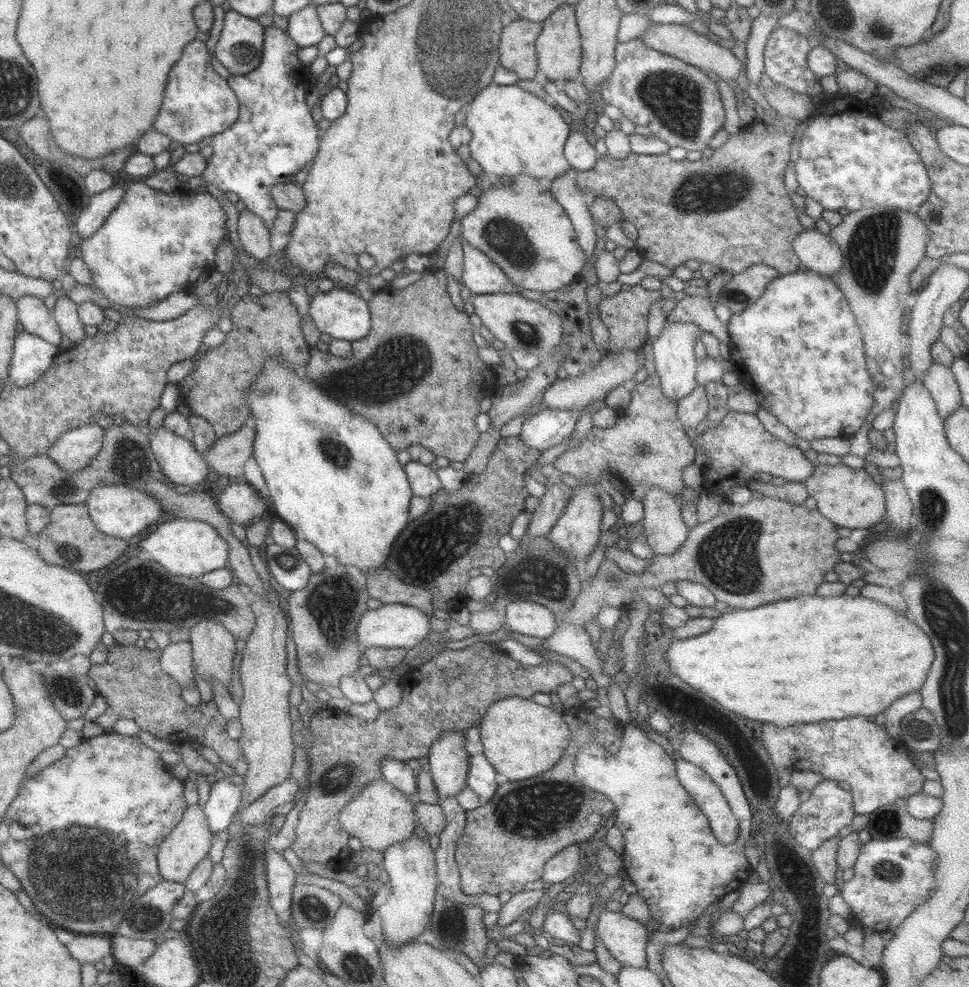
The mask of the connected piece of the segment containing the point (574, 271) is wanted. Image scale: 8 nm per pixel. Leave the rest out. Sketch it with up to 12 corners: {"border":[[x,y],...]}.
{"border":[[495,178],[460,234],[518,290],[586,264],[547,181]]}

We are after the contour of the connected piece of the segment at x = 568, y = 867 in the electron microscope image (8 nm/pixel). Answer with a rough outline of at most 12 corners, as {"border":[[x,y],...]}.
{"border":[[579,844],[555,854],[546,865],[546,885],[563,882],[583,869]]}

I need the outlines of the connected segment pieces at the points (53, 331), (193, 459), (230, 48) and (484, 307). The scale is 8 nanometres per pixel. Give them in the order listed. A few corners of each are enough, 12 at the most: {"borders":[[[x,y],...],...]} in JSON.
{"borders":[[[36,296],[17,301],[26,332],[59,346],[63,332]],[[164,424],[150,448],[174,485],[204,488],[210,467]],[[228,10],[215,46],[231,75],[261,63],[265,27]],[[519,291],[473,294],[474,312],[508,352],[548,358],[560,315]]]}

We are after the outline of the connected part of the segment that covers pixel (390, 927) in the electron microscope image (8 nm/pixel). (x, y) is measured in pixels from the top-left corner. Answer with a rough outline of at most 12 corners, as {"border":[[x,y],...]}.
{"border":[[416,832],[390,846],[382,934],[404,946],[427,934],[437,862]]}

